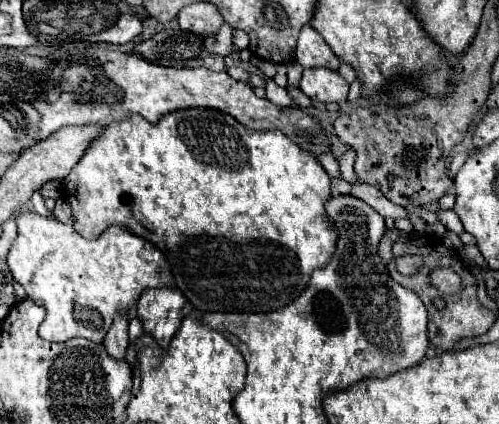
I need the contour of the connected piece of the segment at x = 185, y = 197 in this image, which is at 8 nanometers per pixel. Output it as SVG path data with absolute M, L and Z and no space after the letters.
M189 108L189 110L177 110L161 118L159 124L151 124L145 118L139 118L139 114L133 114L129 120L113 122L109 124L103 134L91 142L89 150L81 158L81 162L71 170L67 176L69 184L63 192L65 200L71 204L75 224L73 228L83 238L99 238L109 226L123 226L131 234L137 234L151 244L155 244L171 262L175 286L179 292L193 304L199 312L239 312L239 314L251 314L251 312L269 312L279 310L281 306L287 306L309 286L309 278L313 270L325 266L329 258L333 258L333 246L337 246L337 230L331 222L331 218L325 212L325 202L331 198L331 178L323 170L317 158L301 150L297 144L293 144L283 132L279 130L247 130L243 124L239 124L233 116L219 112L219 110L201 110L201 108Z

